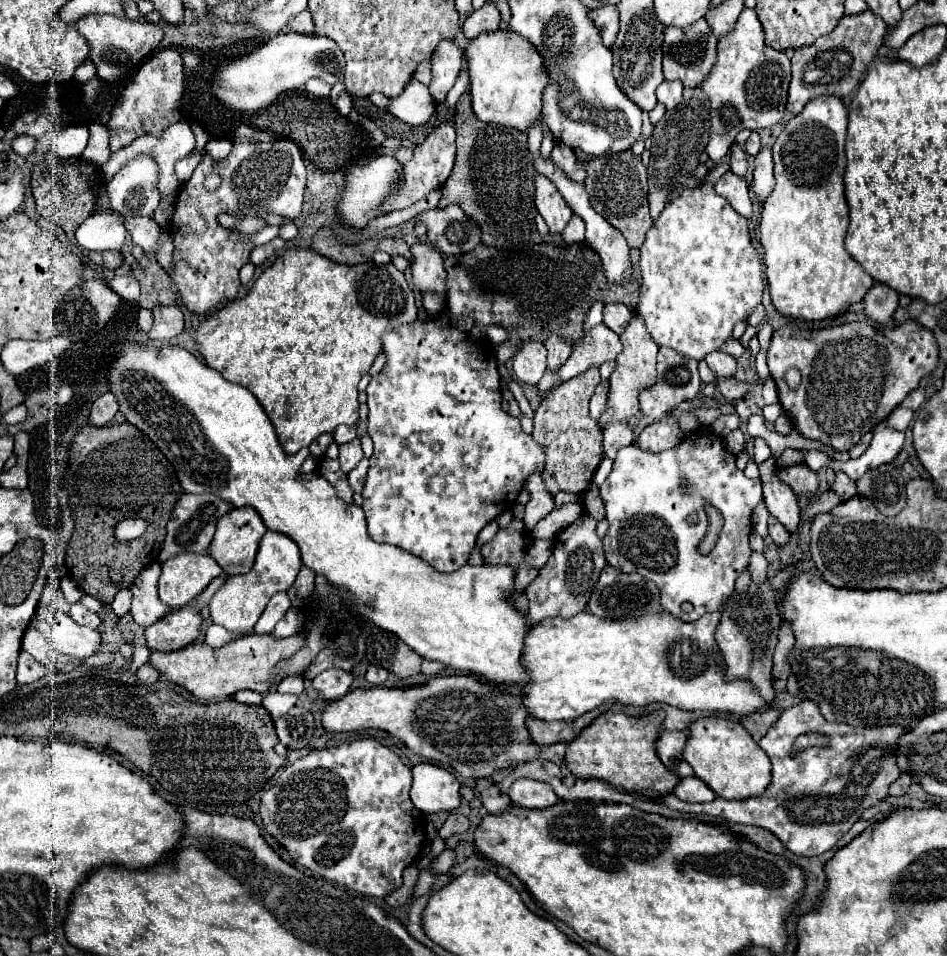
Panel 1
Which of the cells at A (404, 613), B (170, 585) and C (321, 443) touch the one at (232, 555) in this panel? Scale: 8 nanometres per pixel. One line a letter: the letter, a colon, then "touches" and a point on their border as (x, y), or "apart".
A: touches (257, 512)
B: touches (216, 562)
C: apart

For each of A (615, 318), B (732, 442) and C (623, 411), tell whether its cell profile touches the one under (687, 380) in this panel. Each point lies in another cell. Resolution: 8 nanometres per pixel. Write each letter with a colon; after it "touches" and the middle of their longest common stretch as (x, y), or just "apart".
A: apart
B: apart
C: touches (650, 384)

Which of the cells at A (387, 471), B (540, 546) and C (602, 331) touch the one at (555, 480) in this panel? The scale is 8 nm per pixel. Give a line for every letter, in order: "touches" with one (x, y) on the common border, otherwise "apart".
A: touches (540, 449)
B: apart
C: touches (569, 379)

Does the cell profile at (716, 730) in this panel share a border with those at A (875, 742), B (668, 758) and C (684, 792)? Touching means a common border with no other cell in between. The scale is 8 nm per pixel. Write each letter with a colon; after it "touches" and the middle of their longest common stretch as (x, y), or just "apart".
A: touches (765, 787)
B: touches (684, 758)
C: touches (706, 784)

